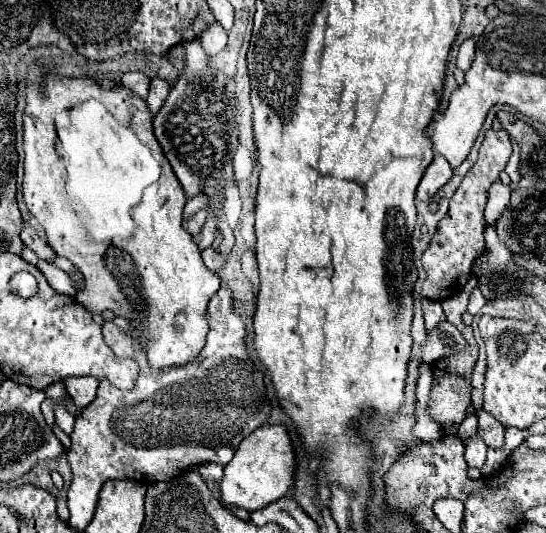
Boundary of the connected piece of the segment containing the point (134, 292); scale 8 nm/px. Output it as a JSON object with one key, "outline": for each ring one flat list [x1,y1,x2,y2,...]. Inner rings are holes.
{"outline":[[32,64,30,70,28,70,28,80,26,80,26,108,24,108,24,116,22,116,22,128,24,128,24,184,22,184,22,192,24,192,24,202,26,202,26,208,32,212,32,216,38,220,38,224,44,228,46,232,46,238,48,238,48,244,54,248,54,252,58,256,64,256,68,258,84,276,84,288,77,292,75,298,84,306,88,308,90,312,96,312,96,314,102,314,104,310,114,310,118,316,126,316,130,318,130,334,138,336,140,340,148,340,150,338,150,344,146,344,146,354,148,354,148,362,152,368,166,368,166,366,182,366,190,360,194,360,198,356,198,352,204,348,206,344,206,334,208,334,208,324,206,324,206,318,204,318,204,312,206,312,206,304,210,300,210,296,214,296,214,292,218,292,220,288,220,278,216,272,208,270,200,258,200,248,196,246,196,242,192,240,192,236,182,228,182,210,184,210,184,204,186,204,186,194,176,178,176,174,172,172,166,156,162,154,162,148,158,144,158,140,154,138,154,132,152,132,152,112,148,110,148,104,146,100,142,100,140,96,136,96,132,90,124,88,120,82,112,88,102,88,94,78,90,76,82,76,82,78,66,78,66,76,46,76,46,86,42,86,42,82,38,82,34,78,34,74,38,72,38,64],[66,186,68,186,68,192,70,194,78,194,80,196,80,218,76,214,76,210,72,208,72,204,68,202,66,198],[98,192,100,192,100,204,102,204,102,220,98,224],[82,222,90,222,90,234,94,238,100,238,100,240,106,240,106,242,92,242,88,236,86,236,86,230,82,228]]}

